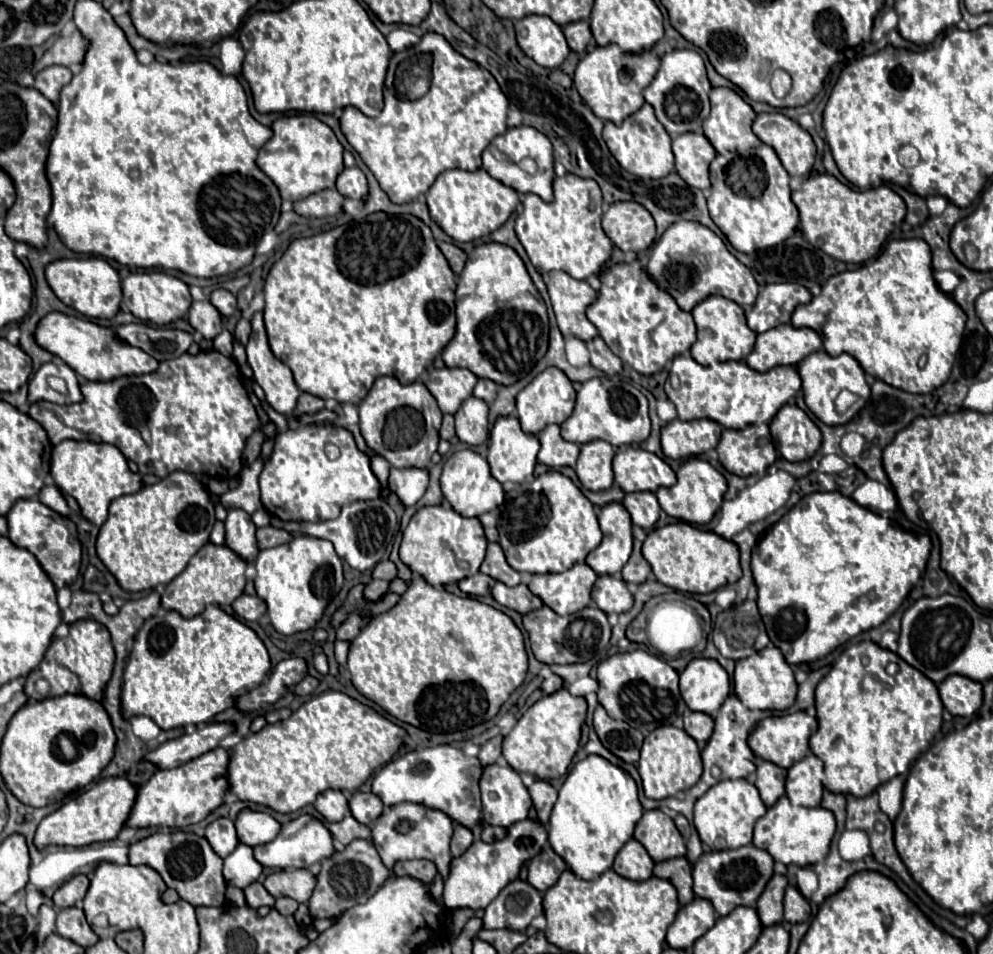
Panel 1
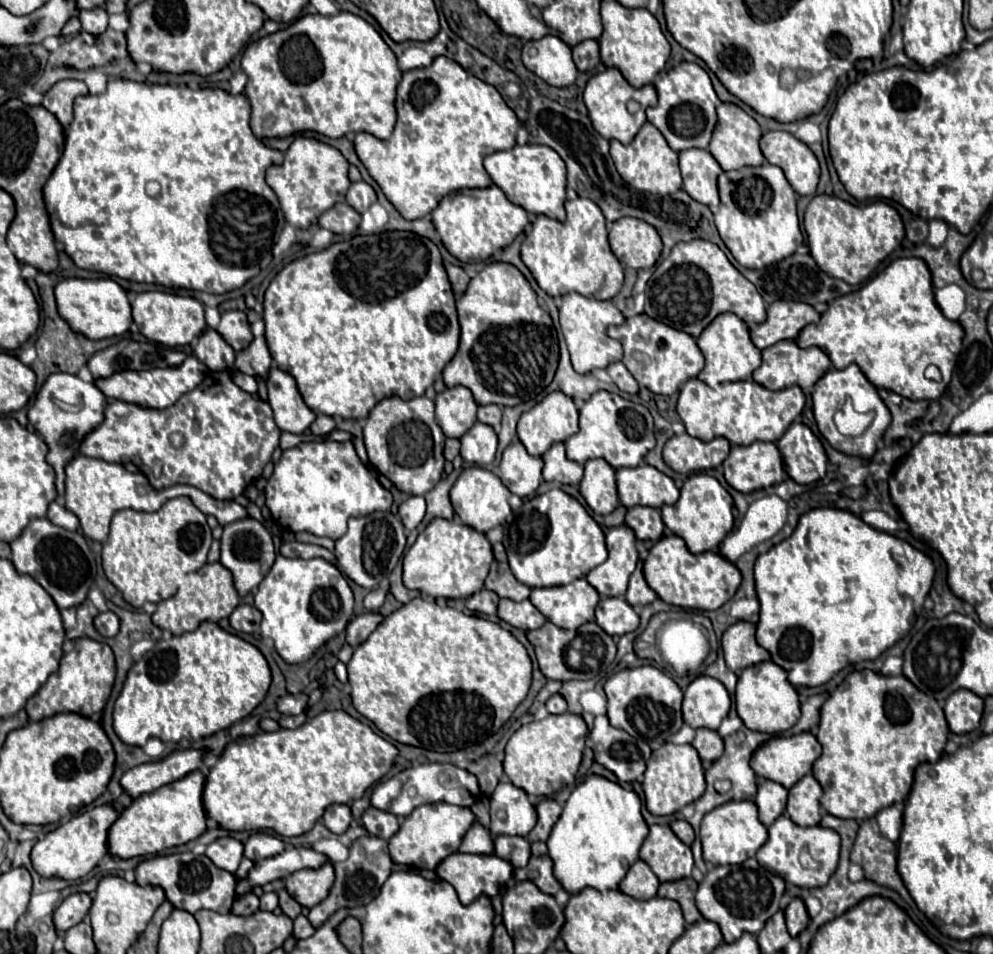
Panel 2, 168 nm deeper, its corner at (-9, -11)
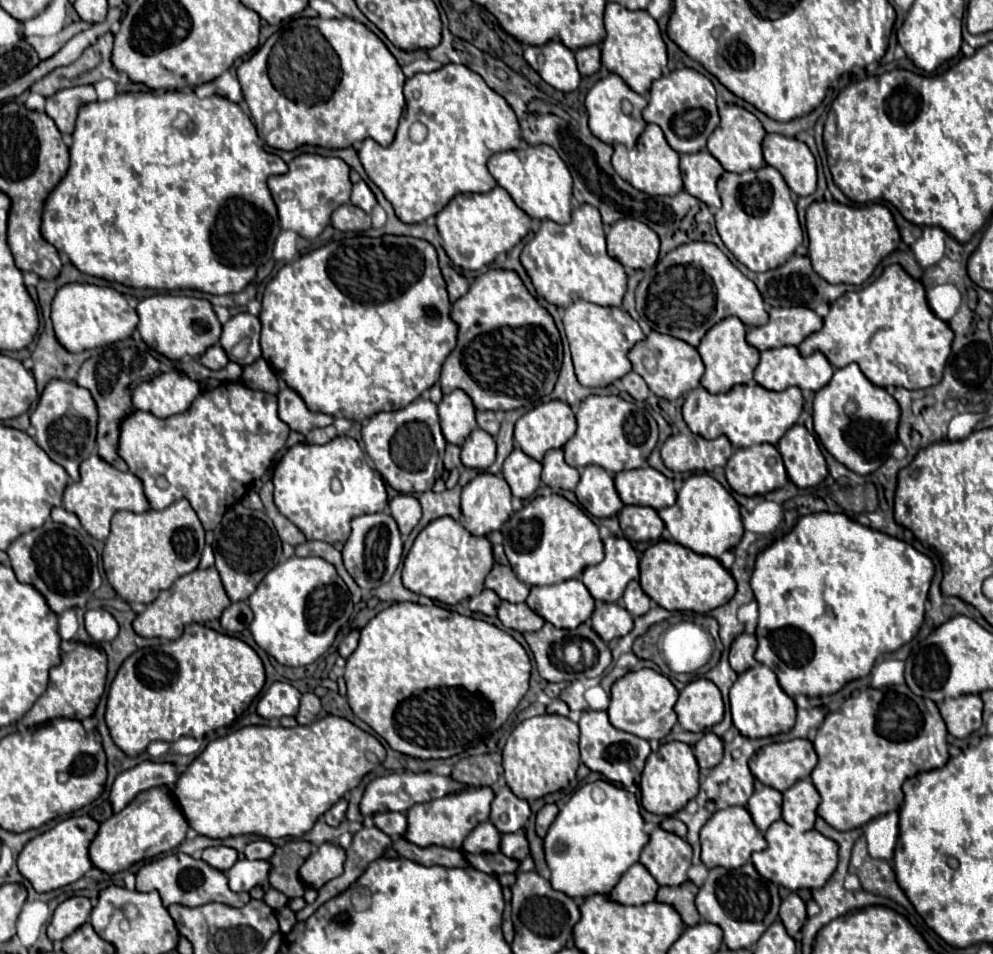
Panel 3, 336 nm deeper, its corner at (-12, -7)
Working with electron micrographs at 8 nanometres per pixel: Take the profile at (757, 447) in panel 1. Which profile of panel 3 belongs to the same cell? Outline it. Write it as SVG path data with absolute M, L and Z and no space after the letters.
M769 443L735 449L725 465L725 475L733 491L749 497L765 495L789 481L781 453Z

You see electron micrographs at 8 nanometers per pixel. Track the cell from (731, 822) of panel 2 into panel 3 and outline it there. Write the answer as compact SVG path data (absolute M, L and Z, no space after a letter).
M739 805L717 809L701 829L701 861L709 869L717 865L727 869L737 869L751 859L751 853L763 851L765 847L767 847L767 841L763 833L753 823L749 811Z

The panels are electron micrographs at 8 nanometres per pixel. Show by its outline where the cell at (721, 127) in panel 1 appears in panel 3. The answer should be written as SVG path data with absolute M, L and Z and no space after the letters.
M725 105L723 109L719 109L719 115L721 123L707 141L707 149L711 151L711 155L725 167L725 171L743 173L749 169L753 171L759 169L763 165L763 155L761 155L761 141L765 137L763 125L757 121L753 113L749 113L739 105Z

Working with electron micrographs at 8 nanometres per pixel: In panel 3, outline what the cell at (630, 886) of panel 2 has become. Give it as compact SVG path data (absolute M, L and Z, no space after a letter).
M635 863L609 893L609 899L623 905L643 905L655 899L657 889L659 885L653 875L641 863Z

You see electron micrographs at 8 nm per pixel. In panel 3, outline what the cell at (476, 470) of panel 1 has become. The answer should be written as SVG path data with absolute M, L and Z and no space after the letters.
M479 473L461 491L461 511L465 529L473 535L501 529L513 511L507 481L501 475Z

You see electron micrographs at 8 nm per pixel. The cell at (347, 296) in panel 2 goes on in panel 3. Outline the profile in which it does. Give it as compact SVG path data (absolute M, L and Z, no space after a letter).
M355 235L343 241L331 241L307 255L301 255L297 261L283 265L265 287L263 309L259 319L261 319L261 351L263 357L269 361L269 365L275 369L275 373L301 395L301 399L307 403L311 411L327 413L331 417L345 417L351 421L363 421L379 411L393 411L409 405L425 389L429 389L439 381L441 365L457 343L457 323L451 319L451 301L447 295L445 279L437 265L437 251L429 241L405 235L383 235L377 239L367 235Z

